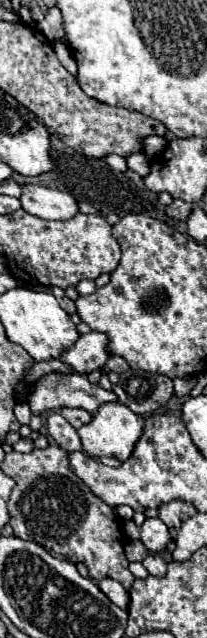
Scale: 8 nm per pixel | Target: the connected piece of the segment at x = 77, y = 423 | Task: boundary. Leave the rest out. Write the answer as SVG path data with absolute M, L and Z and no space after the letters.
M62 408L60 410L60 414L74 426L74 428L80 428L80 426L84 426L84 424L88 424L90 422L90 418L92 418L92 414L90 412L86 412L86 410L80 410L80 408Z

